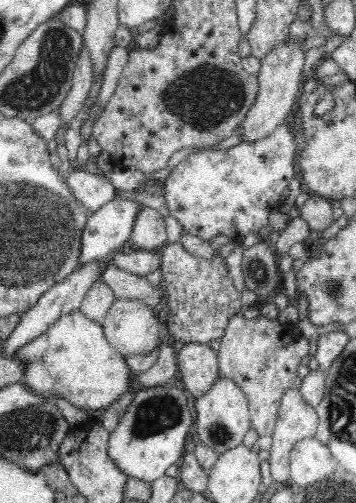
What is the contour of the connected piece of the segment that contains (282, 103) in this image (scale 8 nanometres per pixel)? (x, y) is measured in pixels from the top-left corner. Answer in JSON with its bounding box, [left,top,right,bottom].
[235,19,313,143]

